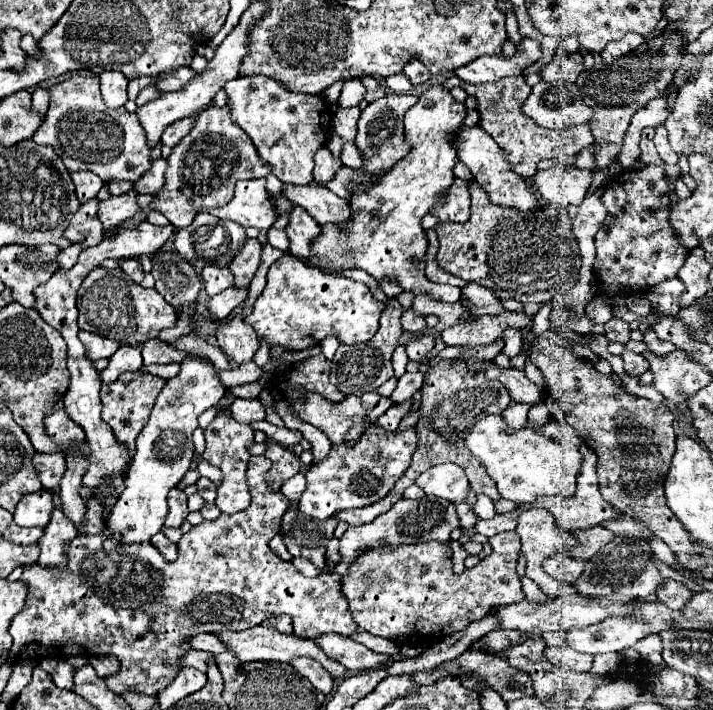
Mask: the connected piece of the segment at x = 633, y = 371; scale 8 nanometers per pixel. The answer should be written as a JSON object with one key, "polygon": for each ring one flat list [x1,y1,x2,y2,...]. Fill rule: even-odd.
{"polygon":[[624,351,622,361,624,361,624,371,628,375,632,375,632,377,640,377,648,369,646,359,642,355,638,355,638,353,632,353,632,351]]}

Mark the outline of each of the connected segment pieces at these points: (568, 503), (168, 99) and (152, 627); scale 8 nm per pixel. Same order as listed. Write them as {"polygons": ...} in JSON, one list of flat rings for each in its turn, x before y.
{"polygons":[[[584,443,580,445,580,453,584,455,584,461,582,461,582,467,578,471,578,489,576,489,576,495,572,497,538,497,534,503,526,503,526,505,520,505,520,509,530,509,530,507,540,507,540,509,546,509,554,515,554,521,556,521,556,527,562,529,562,531,578,531,578,529,588,529,588,527,594,527,602,521,608,521,610,517,620,517,620,513,610,507,600,491,598,491,598,477,594,473,594,463,596,463,596,455,590,447,586,447]],[[252,3,244,13,242,13,242,19,240,23,232,29,232,33,222,41,222,45,218,47,212,63,206,65,206,69,202,73,198,73,194,79,190,79,180,91,174,91,174,93,162,93,162,97,154,99,154,101,148,101,146,105,138,107,136,109,136,115,138,115,138,121,140,125,144,127,146,131,146,139,148,139,148,145,150,149,154,149,158,143,160,143,160,135,162,131,182,119,182,117,194,117,198,115,198,111,202,111,202,107,208,107,214,99,214,95,224,87,224,83,228,79,236,79,238,77,238,63,242,63,242,55,246,55,246,31,250,27,250,19,258,19,258,15,262,15,262,11,266,11,266,3]],[[250,457,248,461,248,469,246,469,246,483,250,483,250,495,252,495,252,503,248,509,240,511,240,513,234,513,234,515,226,515,222,513,216,521,202,521,200,525,192,527,188,533,182,535,182,539,178,541,178,559,174,563,166,563,160,555,160,551,152,545,152,543,124,543,122,545,122,539,118,533,110,531,110,529,104,529,102,533,98,535,78,535,74,537,70,543,66,543,66,555,68,555,68,563,66,567,58,569,58,567,42,567,40,563,30,563,30,565,24,565,24,573,20,577,22,583,26,583,28,587,28,595,26,595,26,605,24,609,12,619,12,625,10,625,10,635,14,637,14,645,10,649,10,655,8,655,8,661,10,663,16,663,16,661,22,661,26,657,30,659,40,659,40,657,58,657,58,655,82,655,82,657,90,657,90,655,114,655,118,661,120,661,120,673,114,675,114,677,108,677,106,679,106,685,110,691,114,693,122,693,122,691,128,691,128,689,134,689,134,691,162,691,166,685,170,685,170,681,178,675,178,659,180,655,184,655,186,651,190,651,190,647,182,647,182,643,190,637,190,635,198,635,198,633,216,633,216,631,224,631,224,629,230,629,230,631,244,631,244,629,250,629,254,625,260,625,266,617,272,617,272,615,290,615,292,617,292,625,294,625,294,633,298,637,316,637,320,633,340,633,344,637,350,637,352,633,356,633,356,623,352,621,352,613,348,609,348,601,346,597,342,595,342,577,338,573,324,573,324,579,308,579,304,577,302,573,298,573,294,569,292,563,286,563,282,561,280,557,276,557,270,547,268,547,268,539,272,539,276,535,276,529,278,529,278,523,286,511,286,507,290,505,290,501,278,493,274,495,268,487,266,487,266,479,264,479,264,473,266,473,266,467,270,467,270,461,266,457]]]}

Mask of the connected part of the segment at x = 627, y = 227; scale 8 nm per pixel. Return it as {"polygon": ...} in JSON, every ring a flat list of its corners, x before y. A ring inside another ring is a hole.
{"polygon":[[646,165,618,173,612,181,608,181,602,193,602,203,608,215,594,237,596,281,606,291,620,293,648,291,664,279,676,277,690,251,678,243,678,237,670,227,670,195,664,167]]}

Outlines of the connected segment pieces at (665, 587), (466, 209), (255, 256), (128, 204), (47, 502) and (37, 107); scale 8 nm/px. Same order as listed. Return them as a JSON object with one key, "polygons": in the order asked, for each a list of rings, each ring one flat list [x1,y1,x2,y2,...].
{"polygons":[[[666,579,660,587,658,587,658,599,664,603,664,605,668,605,670,609,682,609,688,601,690,601,690,597,694,595,686,585,682,585,682,583,678,583,678,581,674,581,674,579]],[[456,179,446,193,446,199,442,205,434,207,432,215,436,215,440,221,454,221,464,223,470,217,470,193,468,193,468,181]],[[248,239,242,251,230,263,230,271,236,279,236,287,250,285,258,265,260,265,260,243,258,239]],[[128,191,120,197,110,197,106,201,100,201,98,205,98,219,102,223,104,229,112,229,116,225,120,225,124,219,130,219,130,215,134,215,140,207,136,203,138,193]],[[36,491,26,495,14,511,14,523,20,527,40,527,44,529,46,523,50,521,50,511,54,509,52,505,52,495,46,491]],[[34,89,32,91,32,109,36,115,46,115,48,111,48,89]]]}

